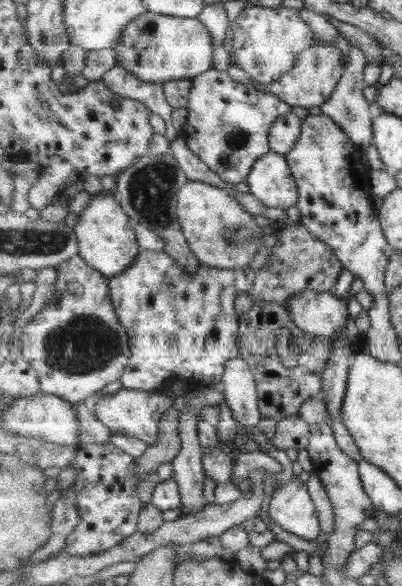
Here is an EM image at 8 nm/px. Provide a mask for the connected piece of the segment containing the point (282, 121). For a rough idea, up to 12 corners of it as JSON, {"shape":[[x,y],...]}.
{"shape":[[292,112],[271,128],[271,151],[287,155],[297,144],[302,119]]}

